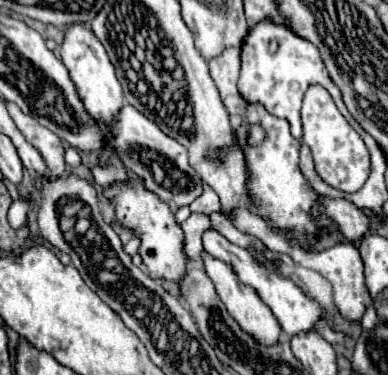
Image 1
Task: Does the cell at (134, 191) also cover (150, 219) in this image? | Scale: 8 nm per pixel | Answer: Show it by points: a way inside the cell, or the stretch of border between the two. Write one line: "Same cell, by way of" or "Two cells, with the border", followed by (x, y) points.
Same cell, by way of (135, 208)

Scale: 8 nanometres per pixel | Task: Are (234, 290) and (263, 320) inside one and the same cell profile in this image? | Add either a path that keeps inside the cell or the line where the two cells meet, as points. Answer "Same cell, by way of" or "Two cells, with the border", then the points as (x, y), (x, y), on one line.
Same cell, by way of (248, 305)

